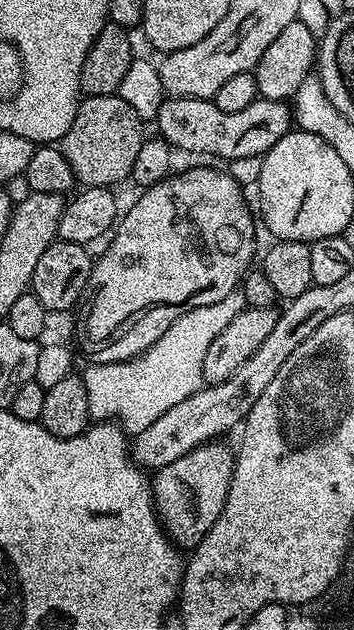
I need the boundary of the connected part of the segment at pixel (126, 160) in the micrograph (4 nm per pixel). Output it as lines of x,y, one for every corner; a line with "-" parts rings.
120,94
89,95
81,98
80,104
76,106
74,121
70,121
70,129
66,129
58,146
66,161
70,161
70,169
81,188
112,189
115,183
131,176
138,149
142,149
146,138
144,128
145,124
138,113

